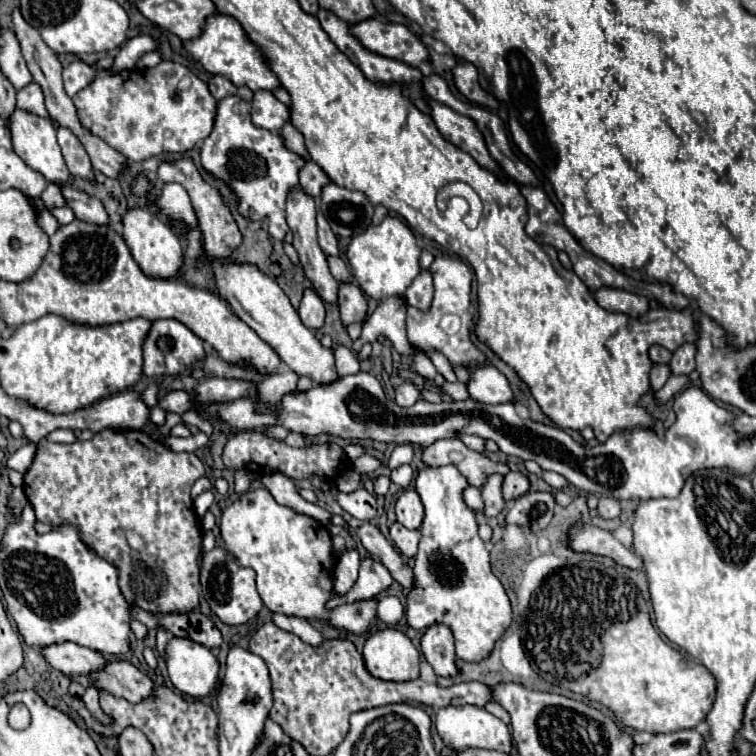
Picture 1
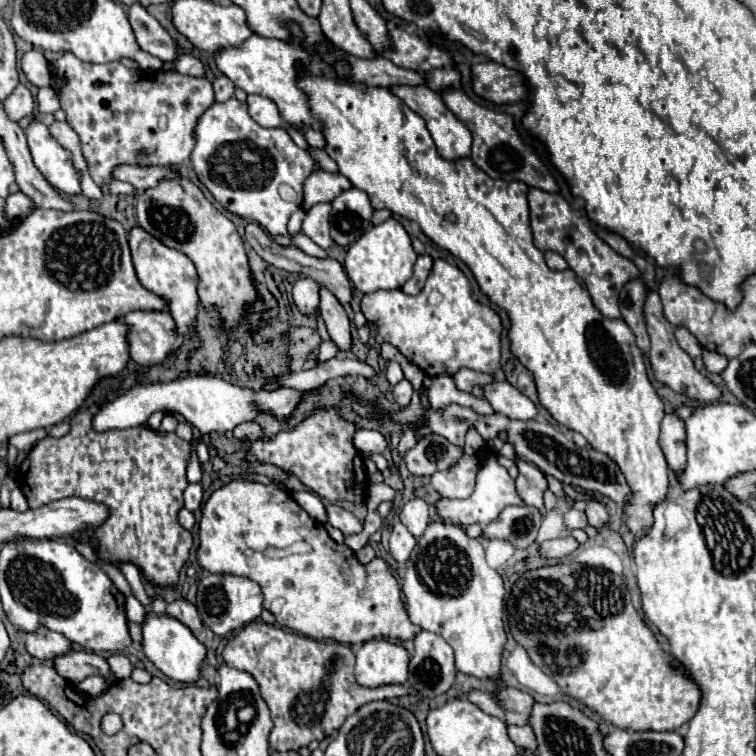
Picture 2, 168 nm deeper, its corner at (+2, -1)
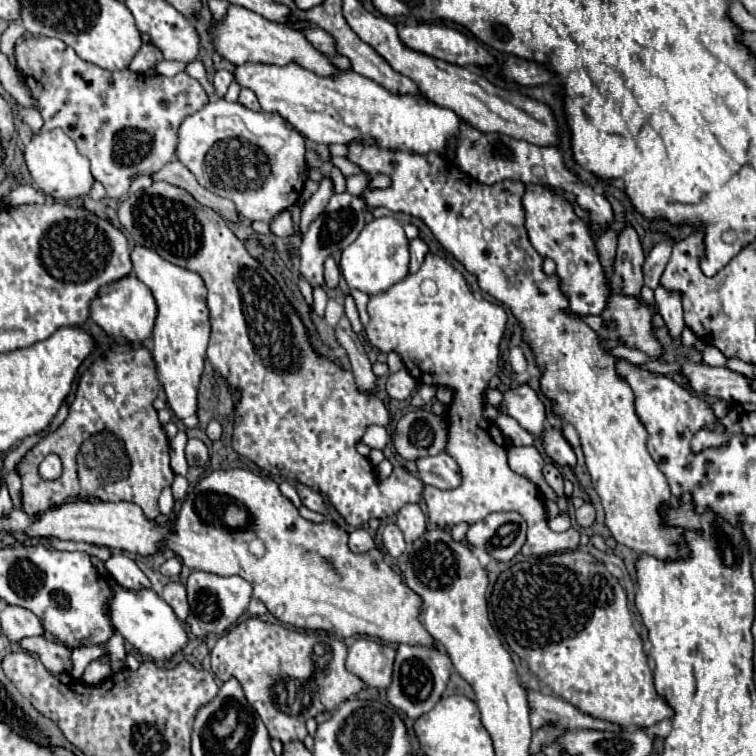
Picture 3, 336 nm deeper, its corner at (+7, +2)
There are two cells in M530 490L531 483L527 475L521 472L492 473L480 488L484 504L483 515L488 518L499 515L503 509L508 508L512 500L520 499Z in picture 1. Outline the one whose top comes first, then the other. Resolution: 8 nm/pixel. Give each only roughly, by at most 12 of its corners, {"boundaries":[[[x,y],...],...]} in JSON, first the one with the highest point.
{"boundaries":[[[504,474],[502,495],[508,505],[530,490],[527,475]],[[504,474],[487,476],[480,492],[485,517],[495,517],[509,505],[502,495]]]}

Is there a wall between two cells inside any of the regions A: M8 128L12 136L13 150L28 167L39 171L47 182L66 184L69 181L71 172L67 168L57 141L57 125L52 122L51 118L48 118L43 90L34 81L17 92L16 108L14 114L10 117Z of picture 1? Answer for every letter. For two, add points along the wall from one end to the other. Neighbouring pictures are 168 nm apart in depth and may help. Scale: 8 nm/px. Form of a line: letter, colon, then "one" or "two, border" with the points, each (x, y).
A: two, border (15, 108), (31, 112), (47, 118)

